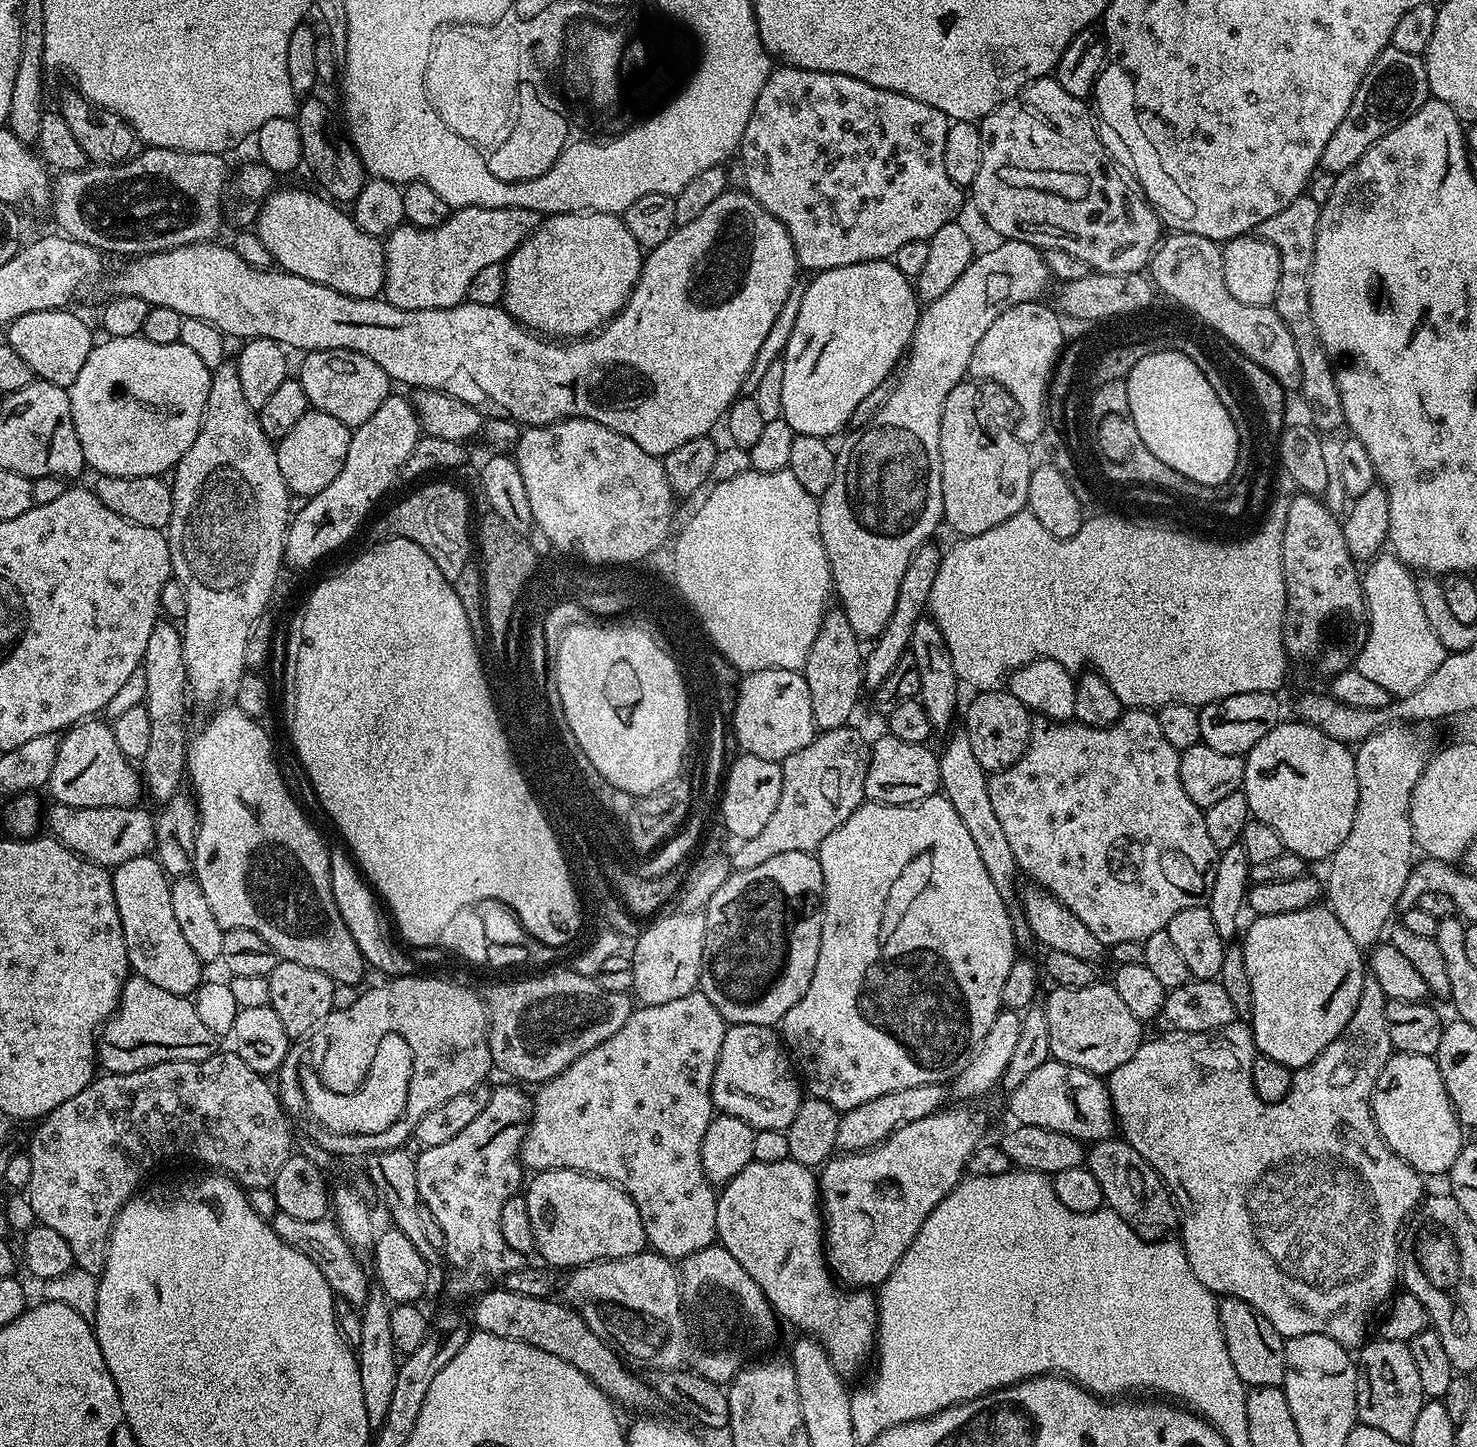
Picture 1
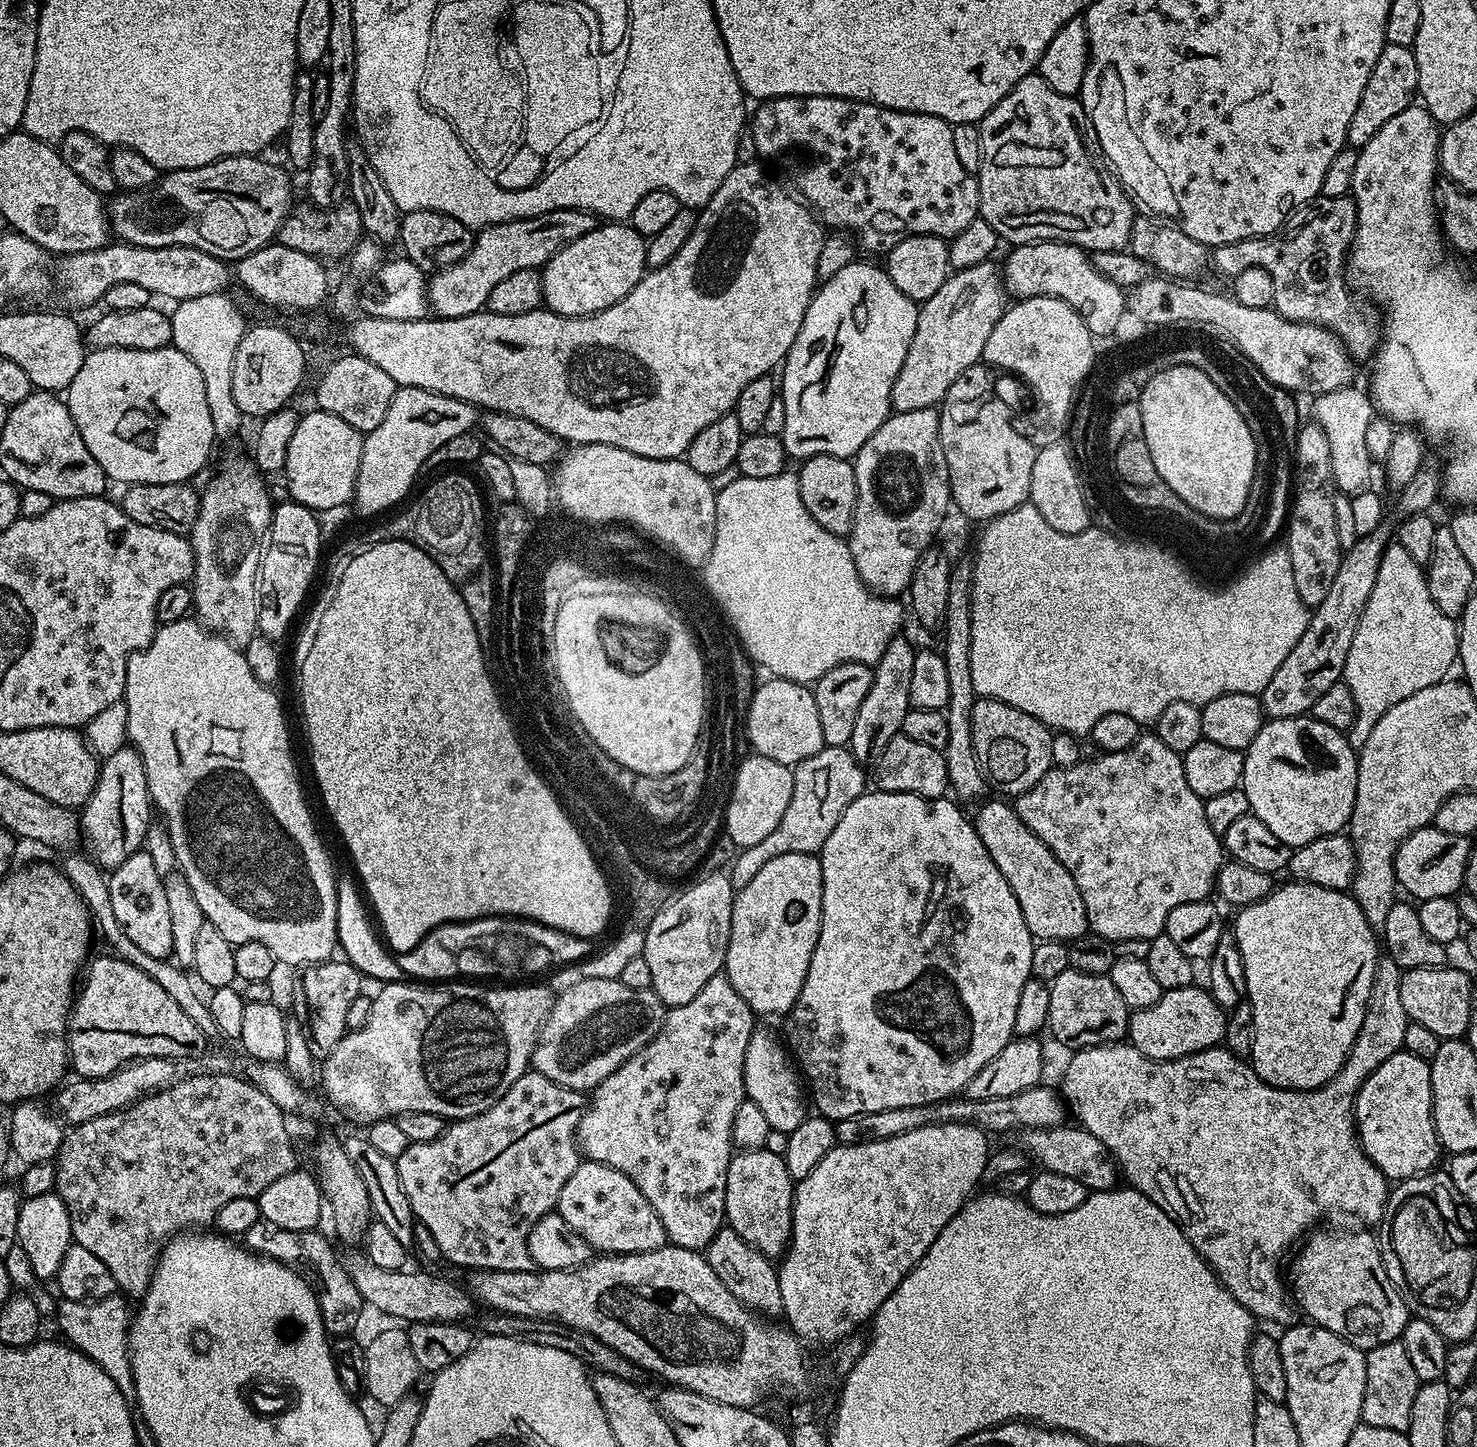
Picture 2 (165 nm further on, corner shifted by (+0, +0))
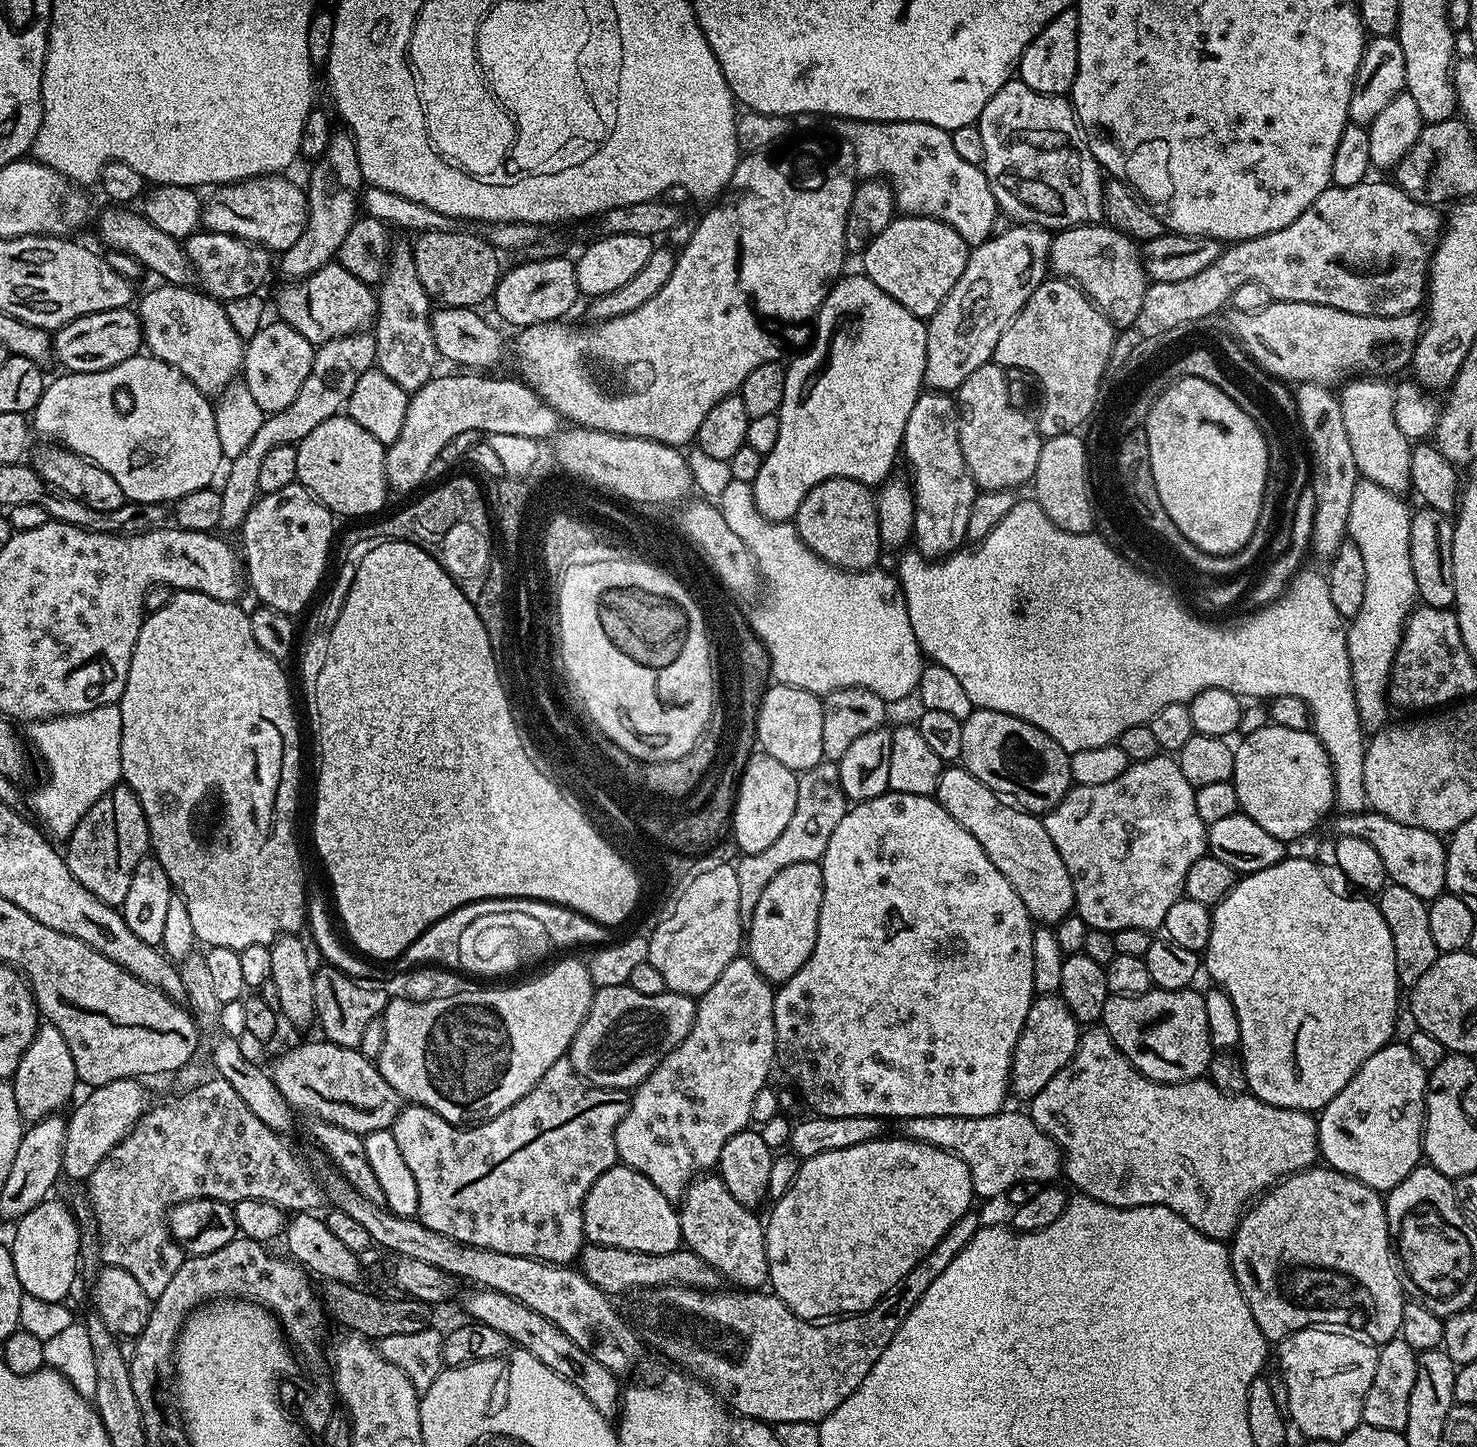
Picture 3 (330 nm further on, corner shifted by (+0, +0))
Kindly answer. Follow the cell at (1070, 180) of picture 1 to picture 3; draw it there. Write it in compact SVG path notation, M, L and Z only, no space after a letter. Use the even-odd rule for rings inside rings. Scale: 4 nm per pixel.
M1013 78L986 102L978 127L986 150L982 167L1001 213L1021 224L1049 230L1095 224L1104 216L1106 176L1100 163L1093 158L1076 113L1064 96L1047 96Z

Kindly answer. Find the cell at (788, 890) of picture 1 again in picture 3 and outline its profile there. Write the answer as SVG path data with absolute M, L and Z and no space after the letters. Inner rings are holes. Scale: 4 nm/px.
M798 862L794 866L786 866L770 878L770 886L762 890L762 898L758 898L758 906L754 908L752 919L746 924L746 955L758 966L758 970L773 985L785 984L812 956L818 934L818 914L822 906L822 870L817 862Z

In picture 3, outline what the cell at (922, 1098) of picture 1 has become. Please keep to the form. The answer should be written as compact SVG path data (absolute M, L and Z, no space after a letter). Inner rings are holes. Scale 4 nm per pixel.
M1059 994L1055 996L1037 995L1028 1011L1028 1022L1024 1025L1024 1033L1018 1038L1012 1055L1012 1075L1010 1092L1013 1097L1031 1098L1071 1062L1080 1045L1082 1025L1074 1018L1070 1006Z

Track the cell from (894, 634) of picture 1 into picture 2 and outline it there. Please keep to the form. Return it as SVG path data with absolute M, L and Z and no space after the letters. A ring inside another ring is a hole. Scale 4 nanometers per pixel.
M898 634L886 646L886 654L872 668L870 692L862 701L858 710L858 718L854 721L854 734L850 734L847 747L852 756L862 766L875 765L878 758L882 758L882 750L890 746L895 736L901 735L902 718L906 718L910 707L910 678L914 667L917 649L912 648L910 641L904 634Z

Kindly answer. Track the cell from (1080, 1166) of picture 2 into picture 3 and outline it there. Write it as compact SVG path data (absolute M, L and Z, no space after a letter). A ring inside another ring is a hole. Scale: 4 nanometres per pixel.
M1001 1110L993 1116L962 1118L961 1116L923 1116L903 1121L903 1135L920 1144L929 1144L943 1152L954 1152L970 1170L972 1191L977 1197L1003 1197L1008 1188L1023 1180L1043 1185L1062 1172L1059 1146L1037 1126L1027 1111Z

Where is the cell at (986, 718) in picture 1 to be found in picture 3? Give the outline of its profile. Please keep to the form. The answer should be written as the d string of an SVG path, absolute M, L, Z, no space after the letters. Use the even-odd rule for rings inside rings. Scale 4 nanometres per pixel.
M977 708L962 721L962 766L991 792L1033 814L1050 811L1073 787L1071 758L1050 734L1022 718Z

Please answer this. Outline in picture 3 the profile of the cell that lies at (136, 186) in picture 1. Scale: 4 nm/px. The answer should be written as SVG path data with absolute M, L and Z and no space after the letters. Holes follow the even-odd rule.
M273 174L270 176L253 176L251 180L238 180L231 184L221 184L219 186L213 187L212 192L202 204L202 224L205 229L209 232L221 232L222 234L230 234L234 238L242 238L243 240L248 240L251 244L260 244L262 247L268 249L269 253L279 254L290 250L290 246L294 246L294 242L298 240L302 234L305 224L308 222L308 198L303 187L300 188L292 180L287 180L287 175L284 174Z

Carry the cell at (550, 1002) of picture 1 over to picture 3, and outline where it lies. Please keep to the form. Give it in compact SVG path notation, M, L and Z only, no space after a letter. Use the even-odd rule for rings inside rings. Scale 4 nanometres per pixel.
M627 984L596 988L590 1010L578 1034L574 1034L566 1059L572 1063L573 1070L589 1084L595 1084L598 1088L635 1090L661 1060L681 1044L686 1034L690 1034L696 1017L696 1006L697 1001L693 997L677 992L667 991L653 996L638 994L638 990L629 988Z

